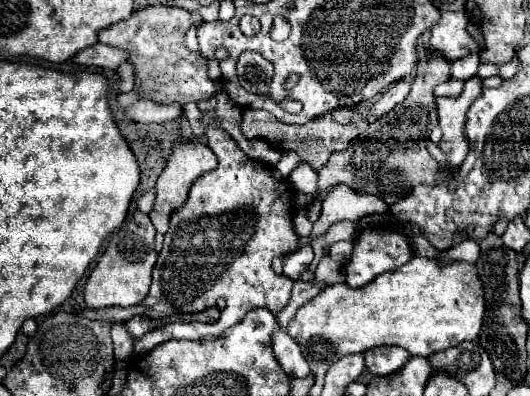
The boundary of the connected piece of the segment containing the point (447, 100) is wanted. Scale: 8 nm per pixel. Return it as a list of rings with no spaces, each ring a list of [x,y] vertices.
[[[471,77],[465,81],[465,89],[459,97],[439,97],[437,103],[437,121],[443,131],[443,137],[439,141],[439,149],[447,155],[447,167],[441,167],[445,173],[453,173],[461,167],[467,151],[469,141],[463,135],[465,127],[465,113],[471,107],[473,99],[481,95],[481,79]]]

